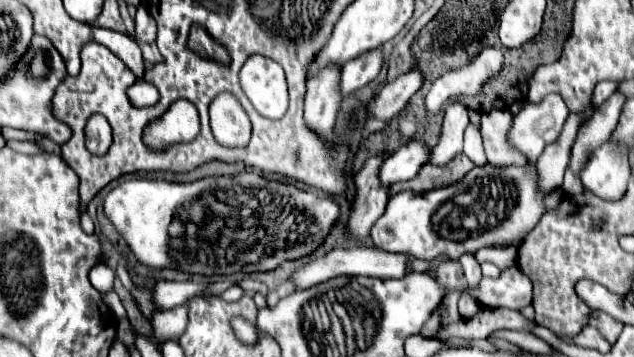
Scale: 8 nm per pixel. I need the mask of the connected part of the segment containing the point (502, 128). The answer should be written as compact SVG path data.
M491 111L481 115L481 135L489 164L497 167L509 165L521 166L527 161L509 141L505 141L509 129L511 129L513 113L511 111Z

